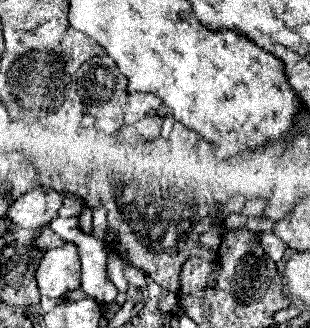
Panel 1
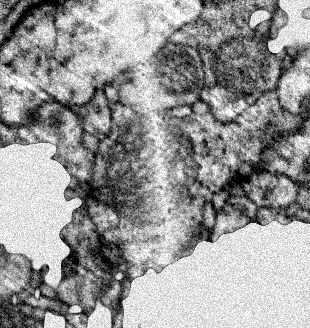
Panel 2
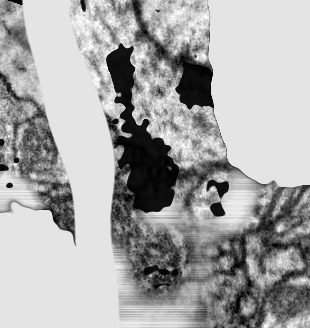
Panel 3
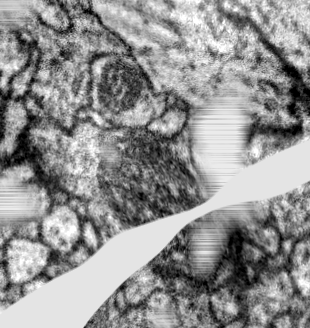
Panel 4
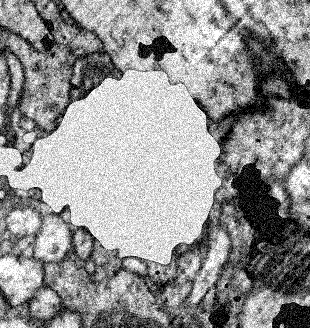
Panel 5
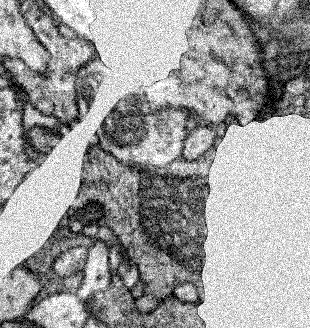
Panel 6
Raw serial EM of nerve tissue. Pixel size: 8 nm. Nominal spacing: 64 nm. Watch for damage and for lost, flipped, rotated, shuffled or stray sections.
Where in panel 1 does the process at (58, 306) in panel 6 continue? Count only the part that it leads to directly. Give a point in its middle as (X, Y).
(59, 273)

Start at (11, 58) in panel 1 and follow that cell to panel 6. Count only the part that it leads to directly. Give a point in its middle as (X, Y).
(53, 94)

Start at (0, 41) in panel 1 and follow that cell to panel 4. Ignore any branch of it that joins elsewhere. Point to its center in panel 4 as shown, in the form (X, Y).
(0, 47)

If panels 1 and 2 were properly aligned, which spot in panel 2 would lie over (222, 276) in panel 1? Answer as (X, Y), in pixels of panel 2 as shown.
(92, 253)

